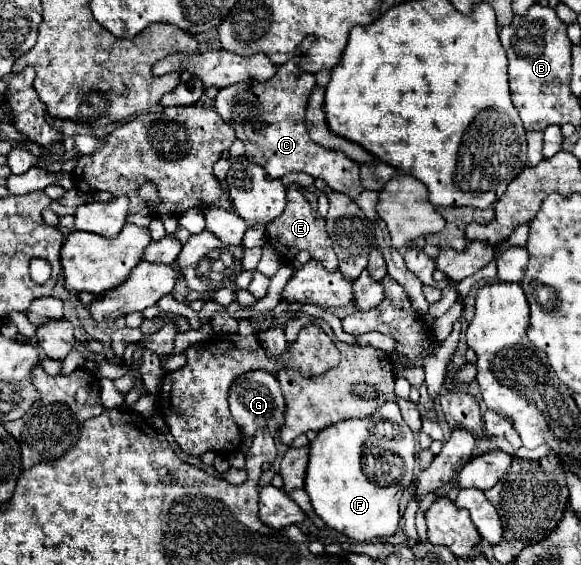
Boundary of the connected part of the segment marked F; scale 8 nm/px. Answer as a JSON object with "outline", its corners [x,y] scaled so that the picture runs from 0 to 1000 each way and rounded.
{"outline":[[[682,712],[657,715],[644,733],[623,743],[578,747],[547,765],[530,786],[530,828],[523,867],[534,878],[540,906],[599,952],[637,959],[675,949],[685,935],[685,885],[695,874],[688,857],[713,850],[716,772],[692,743]]]}

